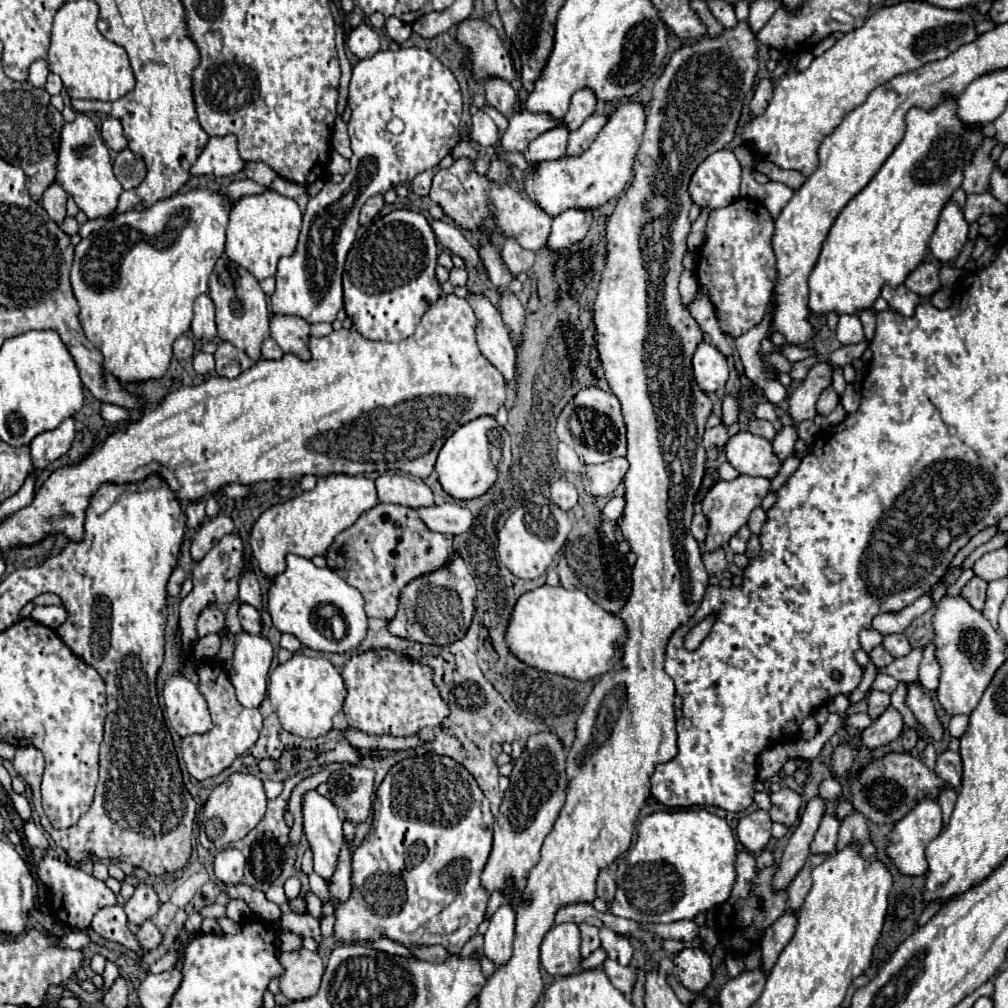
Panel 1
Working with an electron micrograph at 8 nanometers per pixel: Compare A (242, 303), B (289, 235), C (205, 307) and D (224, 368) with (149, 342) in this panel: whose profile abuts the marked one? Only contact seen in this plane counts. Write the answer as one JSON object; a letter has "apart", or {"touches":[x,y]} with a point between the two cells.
{"A":{"touches":[212,272]},"B":{"touches":[226,226]},"C":{"touches":[192,310]},"D":"apart"}

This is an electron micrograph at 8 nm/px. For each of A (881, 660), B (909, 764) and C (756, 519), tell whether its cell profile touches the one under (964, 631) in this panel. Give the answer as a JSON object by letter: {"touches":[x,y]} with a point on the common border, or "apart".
{"A":"apart","B":"apart","C":"apart"}

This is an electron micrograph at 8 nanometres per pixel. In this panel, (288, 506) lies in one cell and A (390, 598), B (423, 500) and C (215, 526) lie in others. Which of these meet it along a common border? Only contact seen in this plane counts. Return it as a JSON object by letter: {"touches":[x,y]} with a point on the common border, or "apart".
{"A":{"touches":[349,527]},"B":{"touches":[375,489]},"C":"apart"}

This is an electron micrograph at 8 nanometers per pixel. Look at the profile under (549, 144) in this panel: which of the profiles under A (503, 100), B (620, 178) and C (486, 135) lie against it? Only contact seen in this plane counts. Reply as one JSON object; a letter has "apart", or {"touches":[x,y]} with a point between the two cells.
{"A":"apart","B":{"touches":[549,160]},"C":"apart"}

